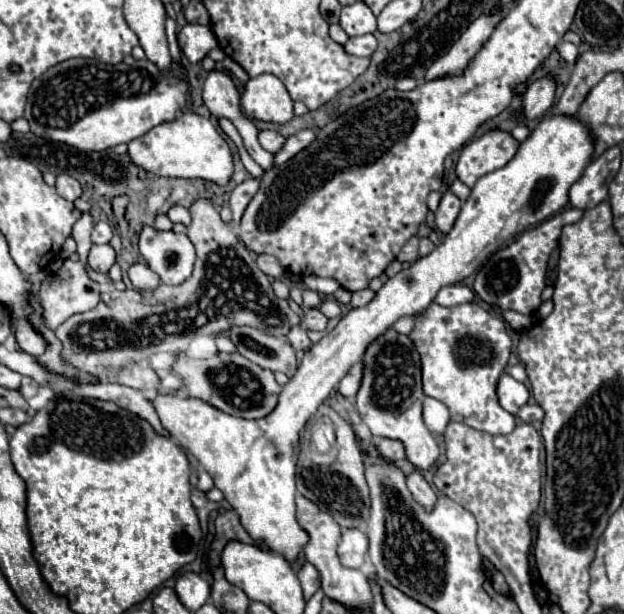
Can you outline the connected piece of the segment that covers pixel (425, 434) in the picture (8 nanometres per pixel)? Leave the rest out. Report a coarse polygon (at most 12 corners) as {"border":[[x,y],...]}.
{"border":[[388,329],[364,353],[356,407],[418,471],[440,447],[422,421],[420,355]]}

